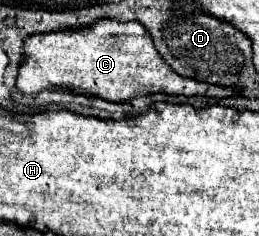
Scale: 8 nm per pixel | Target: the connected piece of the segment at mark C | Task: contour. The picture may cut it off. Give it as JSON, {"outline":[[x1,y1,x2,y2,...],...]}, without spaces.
{"outline":[[98,19,92,25,84,25,78,29,62,29,62,31,52,31,52,33,38,33,30,35,24,39,24,57,18,67,18,77,16,77,16,89,24,95,38,95,42,91,70,91,70,93,86,93,94,97,102,97,106,101,116,101,116,103,126,103,134,97,142,95,156,95,156,93,166,93,166,95,208,95,216,99,224,97,234,97,240,95,242,91,238,87,220,87,220,85,210,85,202,83,190,77,178,75,158,53,154,47,150,33,146,27,142,27,138,21,116,21,116,19]]}

